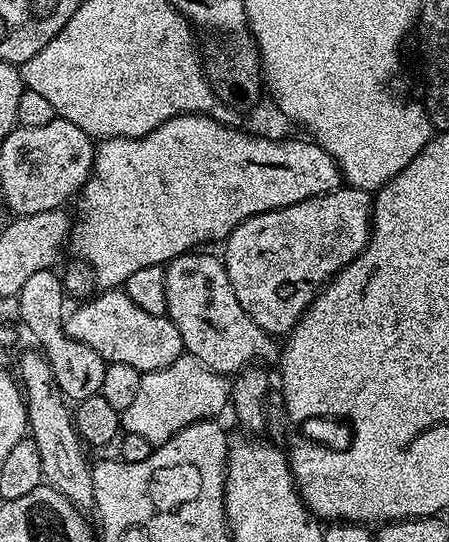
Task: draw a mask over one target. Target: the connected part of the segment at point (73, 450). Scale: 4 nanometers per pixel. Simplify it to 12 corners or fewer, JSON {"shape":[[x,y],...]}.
{"shape":[[38,349],[19,359],[29,438],[44,480],[95,505],[72,408]]}

